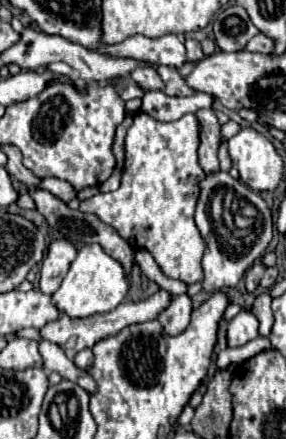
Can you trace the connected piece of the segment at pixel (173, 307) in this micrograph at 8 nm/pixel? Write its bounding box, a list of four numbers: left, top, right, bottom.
[157,293,191,337]

